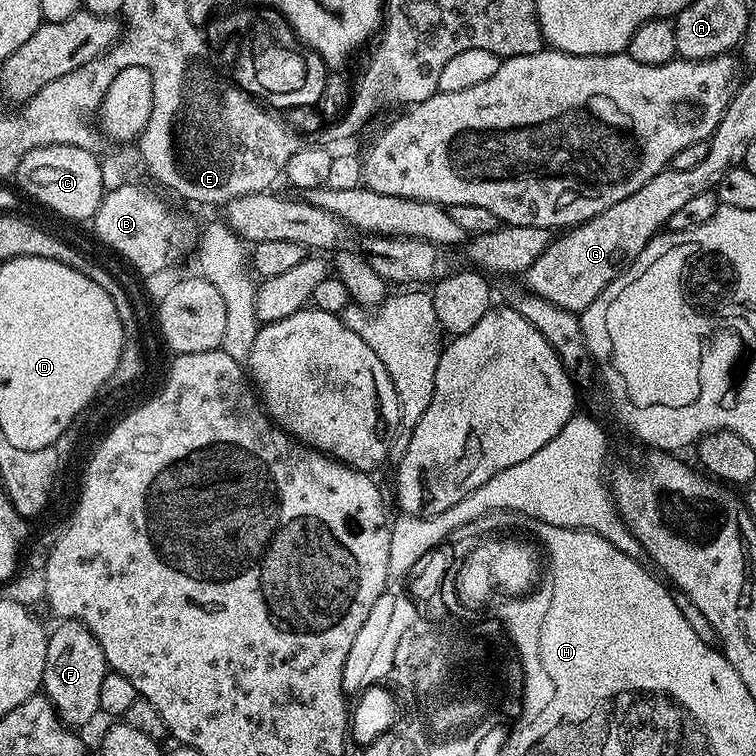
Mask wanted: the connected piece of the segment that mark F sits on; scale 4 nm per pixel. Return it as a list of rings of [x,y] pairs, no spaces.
[[[60,620],[57,625],[48,632],[42,692],[65,725],[88,724],[100,712],[98,693],[102,690],[102,678],[110,671],[106,654],[102,654],[98,638],[82,621]]]

